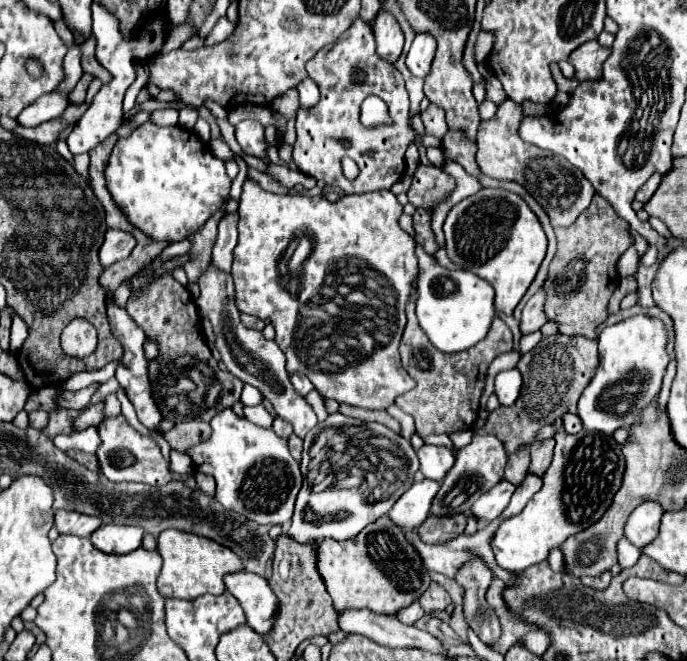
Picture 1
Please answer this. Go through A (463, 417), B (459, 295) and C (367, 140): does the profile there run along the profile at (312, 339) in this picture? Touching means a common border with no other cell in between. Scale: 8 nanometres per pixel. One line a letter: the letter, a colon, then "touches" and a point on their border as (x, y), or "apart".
A: touches (399, 351)
B: touches (417, 267)
C: touches (368, 191)

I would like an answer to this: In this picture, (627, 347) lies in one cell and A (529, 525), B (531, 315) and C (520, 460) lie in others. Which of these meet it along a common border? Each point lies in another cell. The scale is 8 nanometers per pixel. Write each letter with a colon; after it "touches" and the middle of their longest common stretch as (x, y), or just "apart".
A: touches (596, 431)
B: apart
C: apart

